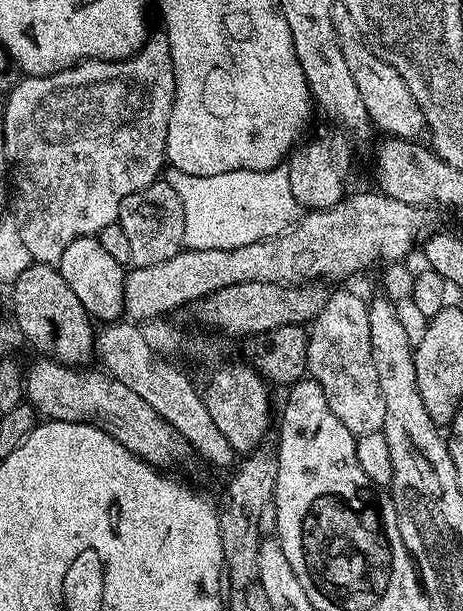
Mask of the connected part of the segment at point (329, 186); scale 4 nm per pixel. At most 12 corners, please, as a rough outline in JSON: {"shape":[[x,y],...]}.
{"shape":[[320,129],[286,168],[303,209],[336,206],[348,192],[352,140]]}

